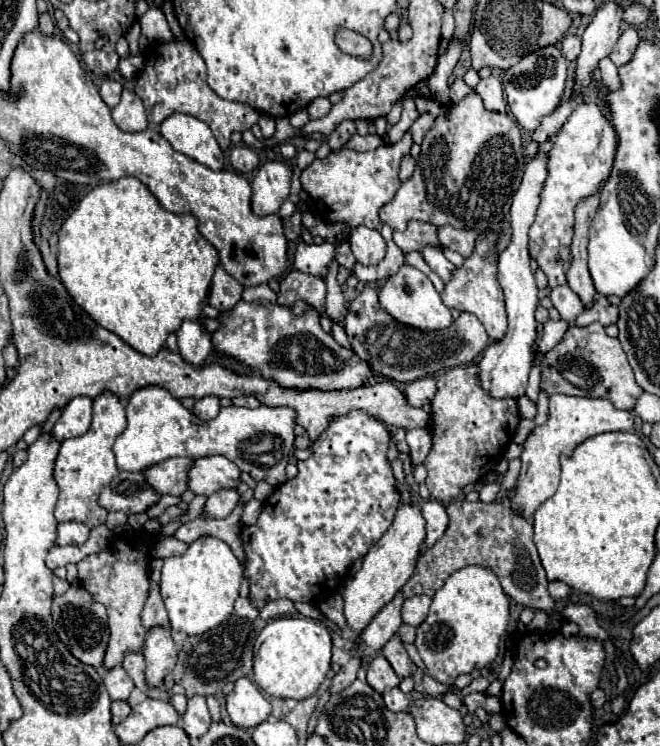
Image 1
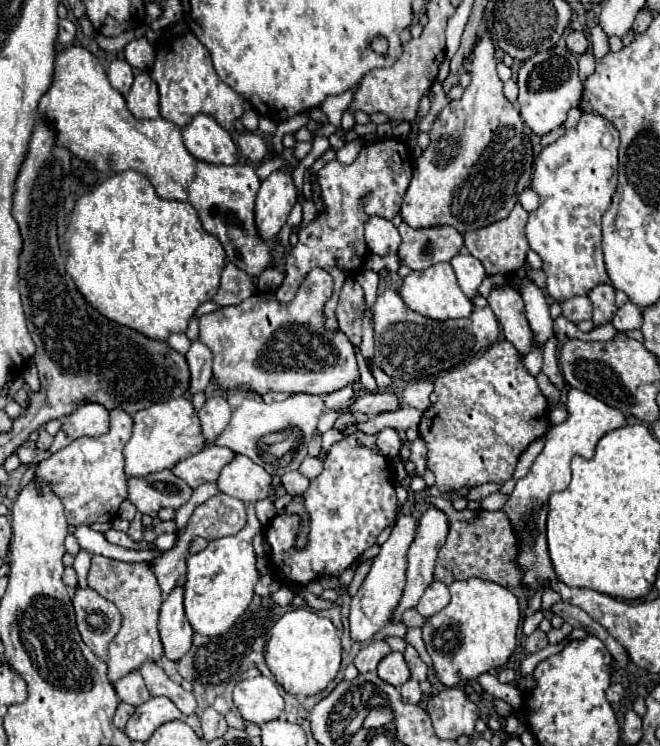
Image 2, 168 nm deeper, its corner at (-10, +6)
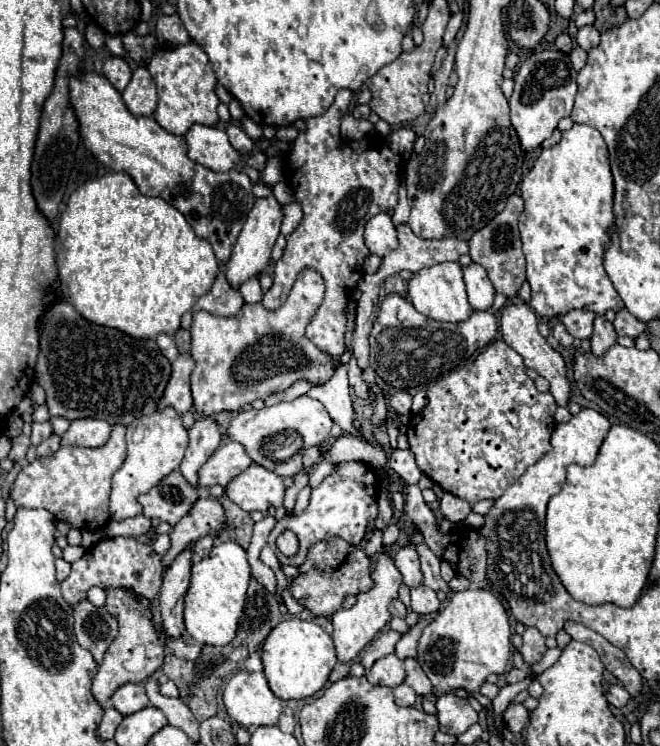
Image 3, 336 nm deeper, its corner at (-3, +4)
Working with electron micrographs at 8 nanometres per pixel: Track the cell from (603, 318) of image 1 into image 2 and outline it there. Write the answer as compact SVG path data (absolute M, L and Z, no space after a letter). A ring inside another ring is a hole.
M628 301L624 307L618 309L618 313L616 313L612 323L614 323L614 327L620 333L626 333L630 329L640 329L640 325L642 325L642 311L640 311L638 305Z

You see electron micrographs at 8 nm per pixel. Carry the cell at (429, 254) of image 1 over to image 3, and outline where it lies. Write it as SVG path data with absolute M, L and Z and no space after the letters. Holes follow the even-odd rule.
M471 263L471 265L461 267L461 271L463 271L465 287L467 287L469 305L473 309L487 311L491 307L491 303L493 303L495 289L493 289L493 283L489 281L485 269L481 265L477 265L477 263Z

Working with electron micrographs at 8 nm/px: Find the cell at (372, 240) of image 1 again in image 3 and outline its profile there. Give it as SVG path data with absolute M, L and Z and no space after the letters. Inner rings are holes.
M379 213L365 225L365 245L373 255L387 255L397 247L397 233L391 223L391 215Z

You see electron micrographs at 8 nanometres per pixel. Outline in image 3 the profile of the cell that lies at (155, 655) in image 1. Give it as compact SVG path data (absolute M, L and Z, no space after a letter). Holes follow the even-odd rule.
M191 549L183 551L171 567L167 567L159 591L161 627L169 639L179 639L185 631L183 625L183 599L191 577Z

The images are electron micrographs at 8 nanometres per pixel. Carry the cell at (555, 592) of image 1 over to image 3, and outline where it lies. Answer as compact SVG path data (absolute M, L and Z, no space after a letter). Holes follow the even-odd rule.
M527 627L523 633L523 647L521 647L521 655L523 655L525 663L529 663L529 665L537 663L545 651L547 651L545 637L535 627Z

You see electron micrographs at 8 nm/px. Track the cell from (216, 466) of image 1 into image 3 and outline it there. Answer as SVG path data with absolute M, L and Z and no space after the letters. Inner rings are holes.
M249 465L243 473L233 477L225 495L239 505L243 511L267 511L271 505L279 507L283 503L283 479L259 465Z

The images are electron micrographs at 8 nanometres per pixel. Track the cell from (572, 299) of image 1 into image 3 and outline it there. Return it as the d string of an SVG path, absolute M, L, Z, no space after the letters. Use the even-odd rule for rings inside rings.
M571 309L561 317L561 323L567 327L567 331L577 339L589 339L591 327L593 327L595 315L587 309Z

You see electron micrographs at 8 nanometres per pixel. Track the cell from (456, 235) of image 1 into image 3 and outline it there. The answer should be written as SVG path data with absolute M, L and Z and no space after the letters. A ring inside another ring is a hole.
M511 195L511 199L507 199L505 209L489 225L473 233L473 237L469 239L471 259L487 271L495 291L505 293L509 299L517 295L519 287L525 281L525 257L521 251L521 239L517 231L517 219L521 213L523 213L523 199L519 195Z

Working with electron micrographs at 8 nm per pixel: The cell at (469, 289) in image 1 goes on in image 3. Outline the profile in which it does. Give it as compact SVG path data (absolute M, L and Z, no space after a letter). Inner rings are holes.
M511 303L511 305L503 307L503 311L501 311L499 329L501 329L503 341L523 357L525 367L535 369L541 377L545 377L551 383L551 395L555 397L557 405L565 407L567 401L569 401L569 381L567 381L565 361L563 361L563 357L555 349L551 349L545 343L545 339L537 331L537 315L535 315L535 311L527 303Z

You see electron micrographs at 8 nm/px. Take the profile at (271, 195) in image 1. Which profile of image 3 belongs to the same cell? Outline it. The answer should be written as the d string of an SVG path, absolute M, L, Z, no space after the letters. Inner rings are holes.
M273 195L269 197L261 197L261 199L255 199L255 205L253 209L249 211L247 215L247 221L239 233L239 239L233 247L233 253L231 253L231 259L229 263L225 265L225 275L227 275L227 281L233 285L233 287L239 287L243 281L247 281L249 277L257 275L263 271L263 267L269 263L271 259L271 249L275 245L275 239L279 235L279 227L281 227L281 219L283 219L283 205L277 203L277 199Z

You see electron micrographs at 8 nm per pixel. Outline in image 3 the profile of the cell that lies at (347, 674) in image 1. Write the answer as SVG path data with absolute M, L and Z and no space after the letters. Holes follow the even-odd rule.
M383 631L383 633L379 633L379 637L373 639L373 641L363 649L363 653L361 653L361 657L359 657L359 663L365 667L365 671L367 671L377 659L381 659L381 657L393 653L393 651L395 651L395 643L397 643L399 639L401 639L401 635L395 633L395 631Z

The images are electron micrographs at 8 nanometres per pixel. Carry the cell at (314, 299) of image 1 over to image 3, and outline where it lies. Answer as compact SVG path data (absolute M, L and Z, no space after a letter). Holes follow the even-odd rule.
M341 89L335 97L335 103L319 117L309 117L307 129L299 133L299 137L293 141L293 147L287 155L287 165L291 173L291 187L297 189L297 201L303 207L303 221L301 227L297 227L289 237L287 237L287 247L283 257L275 263L275 277L273 277L273 287L265 293L263 305L267 309L277 309L283 305L287 299L291 285L295 283L297 275L301 273L303 267L313 267L317 273L323 275L325 281L325 299L321 307L317 309L315 317L307 325L307 337L323 351L329 355L339 357L345 351L345 325L347 325L347 313L345 305L347 299L357 285L357 281L363 277L363 261L369 255L369 249L363 243L363 227L365 223L377 215L377 213L393 213L393 207L397 205L397 189L401 181L401 167L399 161L401 157L391 151L385 143L381 141L353 141L351 144L342 143L340 136L341 115L348 111L351 102L351 91Z

